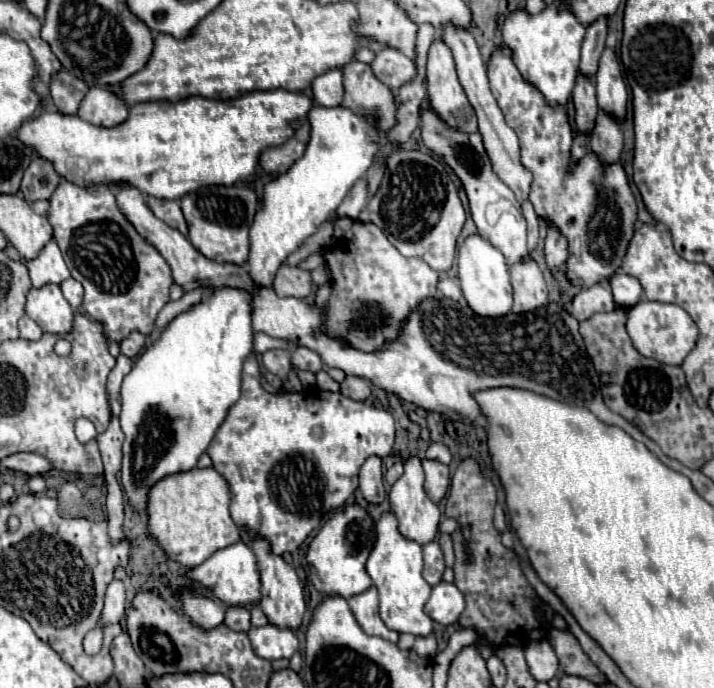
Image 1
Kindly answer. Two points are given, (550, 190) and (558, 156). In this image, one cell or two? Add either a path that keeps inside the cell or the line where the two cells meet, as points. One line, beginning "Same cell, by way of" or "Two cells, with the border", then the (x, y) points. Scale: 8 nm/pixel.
Same cell, by way of (552, 173)

